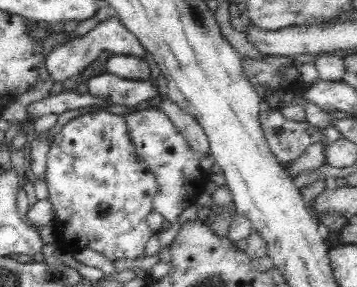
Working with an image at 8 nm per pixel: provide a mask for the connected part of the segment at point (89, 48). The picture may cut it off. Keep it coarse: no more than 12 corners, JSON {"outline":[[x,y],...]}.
{"outline":[[114,17],[75,42],[54,46],[42,73],[79,81],[104,52],[147,59]]}

